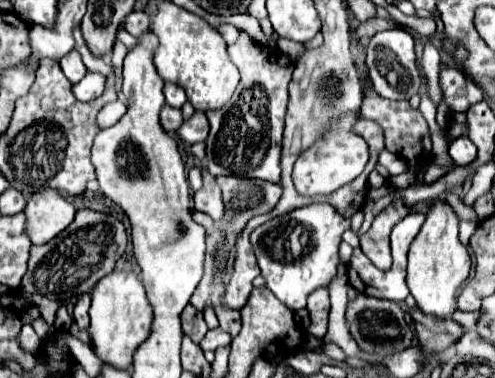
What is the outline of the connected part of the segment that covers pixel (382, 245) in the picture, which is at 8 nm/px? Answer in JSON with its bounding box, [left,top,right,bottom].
[360,188,412,271]

